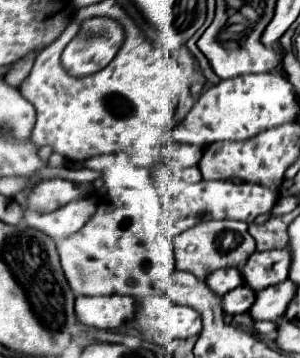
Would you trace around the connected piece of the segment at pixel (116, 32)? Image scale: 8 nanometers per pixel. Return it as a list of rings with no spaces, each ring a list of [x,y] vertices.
[[[92,17],[82,23],[82,29],[90,31],[90,37],[94,37],[94,61],[88,61],[94,63],[94,67],[84,67],[84,73],[72,73],[74,77],[92,75],[104,69],[114,59],[124,41],[122,27],[118,25],[118,21],[108,17]]]

